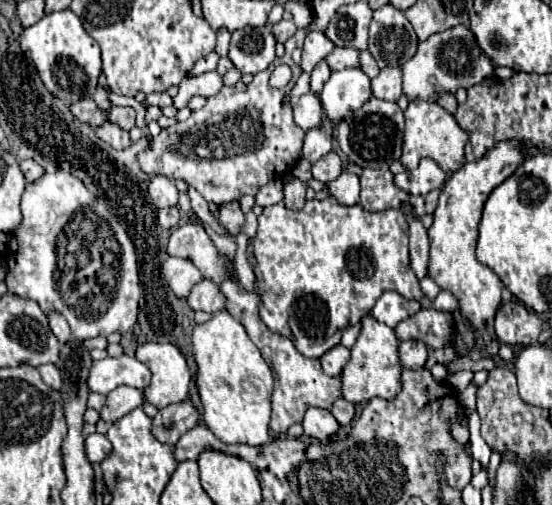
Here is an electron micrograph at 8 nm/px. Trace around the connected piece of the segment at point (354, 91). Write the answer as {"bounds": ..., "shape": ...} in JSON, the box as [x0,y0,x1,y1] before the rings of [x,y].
{"bounds":[319,68,371,122],"shape":[[[343,68],[339,72],[333,70],[319,98],[327,118],[339,122],[371,98],[369,78],[359,68]]]}

